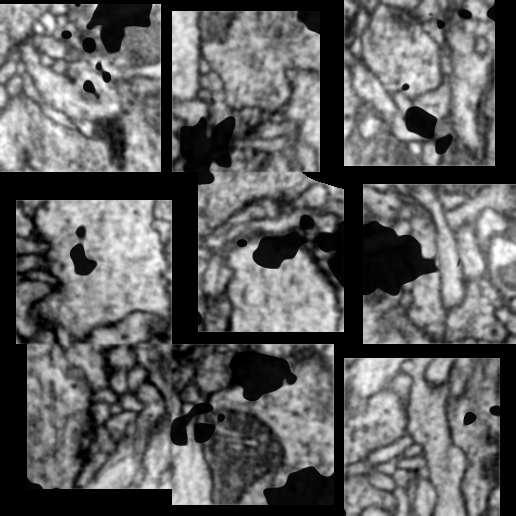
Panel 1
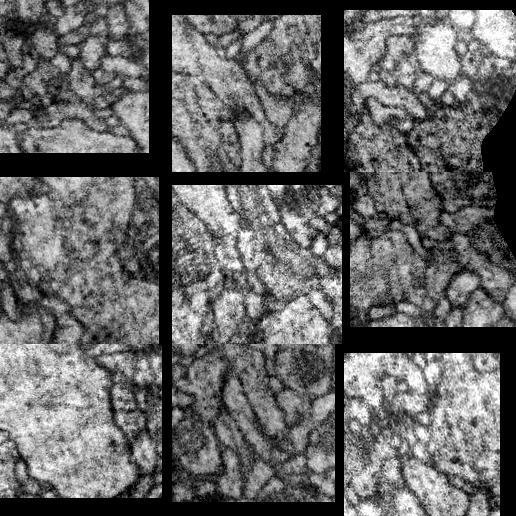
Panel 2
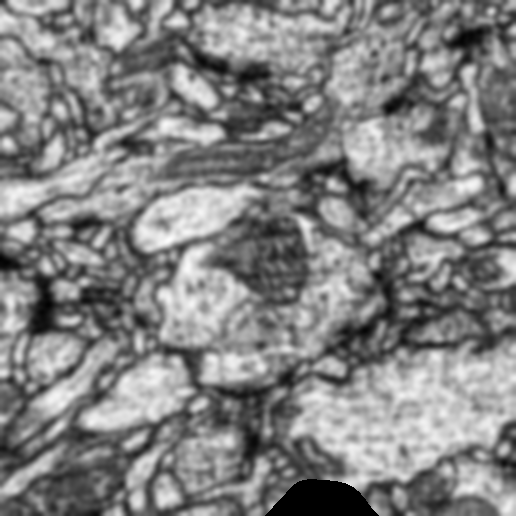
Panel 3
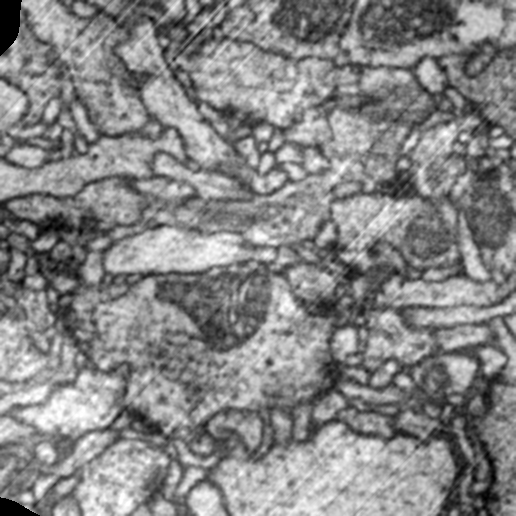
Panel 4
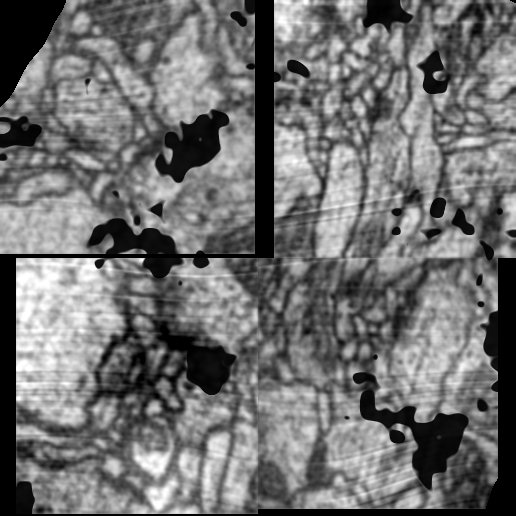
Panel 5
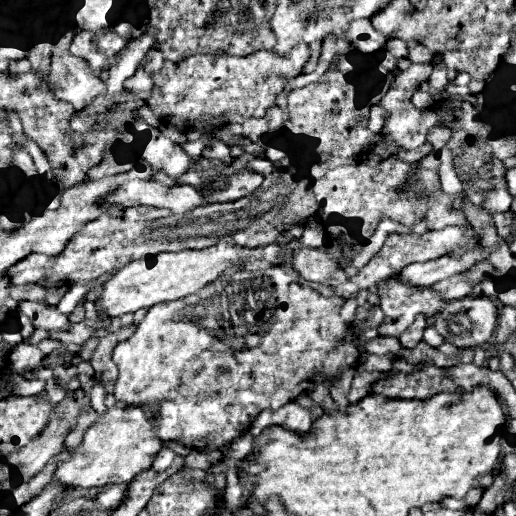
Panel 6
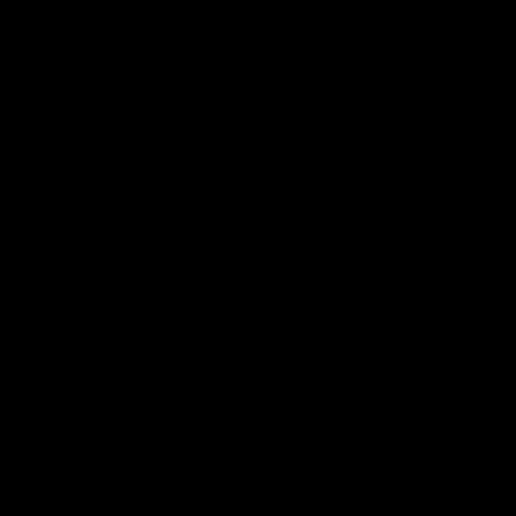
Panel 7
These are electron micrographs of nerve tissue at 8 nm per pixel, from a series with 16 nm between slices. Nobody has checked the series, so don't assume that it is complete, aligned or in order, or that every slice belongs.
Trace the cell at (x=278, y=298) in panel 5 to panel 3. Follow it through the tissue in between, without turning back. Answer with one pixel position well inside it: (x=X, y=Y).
(x=171, y=220)

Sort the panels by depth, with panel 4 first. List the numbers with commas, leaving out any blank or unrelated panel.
4, 1, 5, 2, 6, 3

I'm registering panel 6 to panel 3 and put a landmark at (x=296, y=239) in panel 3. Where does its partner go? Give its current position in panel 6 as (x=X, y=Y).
(x=270, y=293)

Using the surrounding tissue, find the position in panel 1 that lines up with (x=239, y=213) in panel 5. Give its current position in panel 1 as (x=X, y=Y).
(x=253, y=19)

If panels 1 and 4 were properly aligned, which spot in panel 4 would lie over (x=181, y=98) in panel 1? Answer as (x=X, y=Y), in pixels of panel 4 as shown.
(x=103, y=260)

